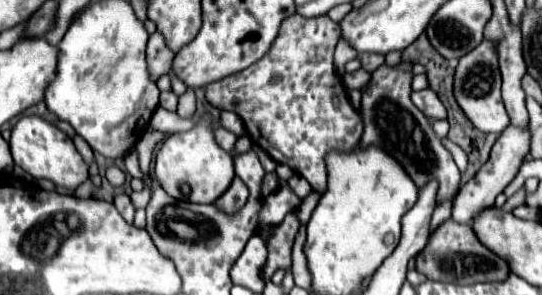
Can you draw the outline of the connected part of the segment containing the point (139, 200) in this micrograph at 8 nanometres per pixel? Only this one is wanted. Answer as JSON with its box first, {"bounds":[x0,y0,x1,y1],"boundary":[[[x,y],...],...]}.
{"bounds":[130,181,150,209],"boundary":[[[142,181],[142,183],[144,183],[144,189],[142,189],[142,191],[134,191],[134,193],[130,195],[130,199],[132,199],[132,203],[134,203],[136,209],[146,207],[148,201],[150,201],[150,187],[146,185],[146,181]]]}

